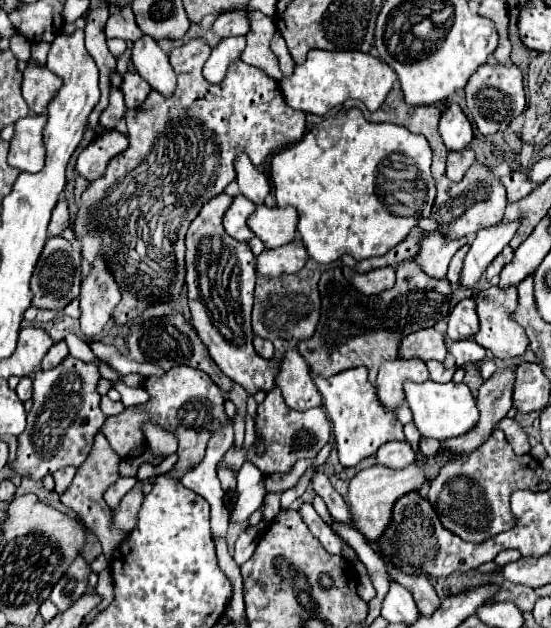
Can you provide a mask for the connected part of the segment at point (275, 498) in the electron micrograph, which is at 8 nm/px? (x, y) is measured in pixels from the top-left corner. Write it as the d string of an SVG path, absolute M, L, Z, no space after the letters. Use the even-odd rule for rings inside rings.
M282 492L267 493L261 506L263 521L271 523L273 519L275 519L275 517L279 514L279 512L281 511L281 495Z

